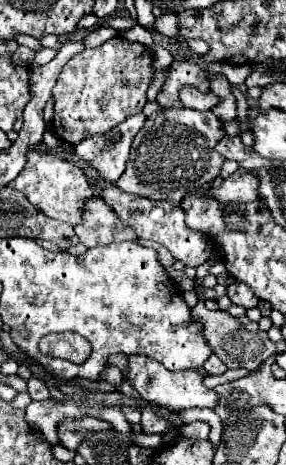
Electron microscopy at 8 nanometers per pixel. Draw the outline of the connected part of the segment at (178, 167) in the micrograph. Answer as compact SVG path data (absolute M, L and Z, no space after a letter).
M174 60L162 88L158 90L158 104L170 108L166 114L154 114L146 120L142 130L136 134L130 150L130 160L126 172L116 182L124 192L146 196L150 200L170 200L180 204L180 200L196 190L206 188L224 164L222 156L214 152L214 144L224 136L222 122L212 112L196 112L182 108L178 100L178 90L184 84L194 84L202 92L210 90L208 72L194 60Z

